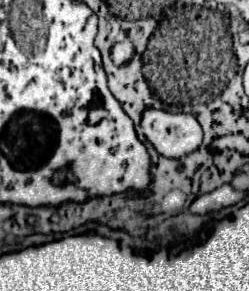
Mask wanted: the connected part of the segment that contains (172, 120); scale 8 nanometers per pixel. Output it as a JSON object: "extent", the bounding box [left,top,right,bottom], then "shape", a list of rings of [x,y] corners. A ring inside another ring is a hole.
{"extent":[142,110,202,158],"shape":[[[146,110],[142,130],[154,148],[166,158],[182,158],[202,144],[202,126],[190,114]]]}

